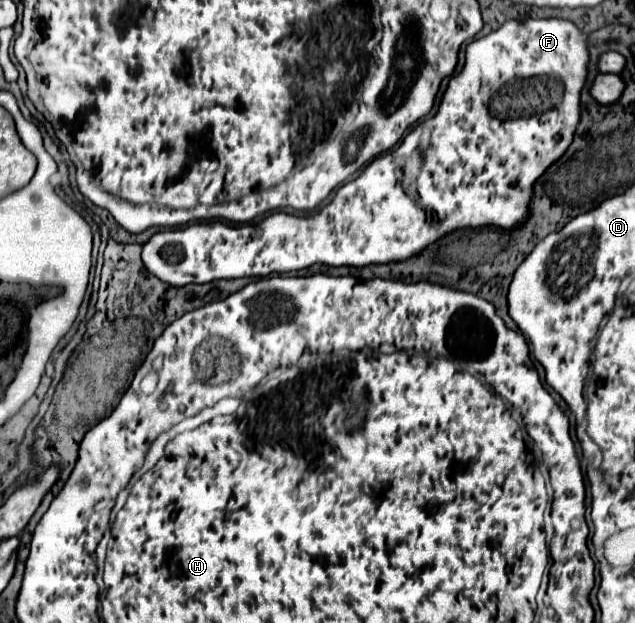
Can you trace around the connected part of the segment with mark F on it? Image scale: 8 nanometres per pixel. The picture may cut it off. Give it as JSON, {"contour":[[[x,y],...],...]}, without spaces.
{"contour":[[[506,21],[494,33],[476,39],[466,47],[466,63],[460,73],[450,77],[436,115],[410,131],[392,153],[372,161],[357,178],[344,183],[336,197],[320,211],[302,217],[277,211],[254,225],[226,225],[214,221],[160,231],[142,247],[144,267],[168,285],[184,287],[188,283],[202,285],[218,279],[266,277],[270,273],[306,269],[314,263],[330,267],[398,263],[422,253],[428,245],[460,229],[520,229],[530,217],[534,183],[544,169],[566,153],[574,139],[582,117],[580,95],[588,75],[588,61],[588,35],[572,21]]]}

